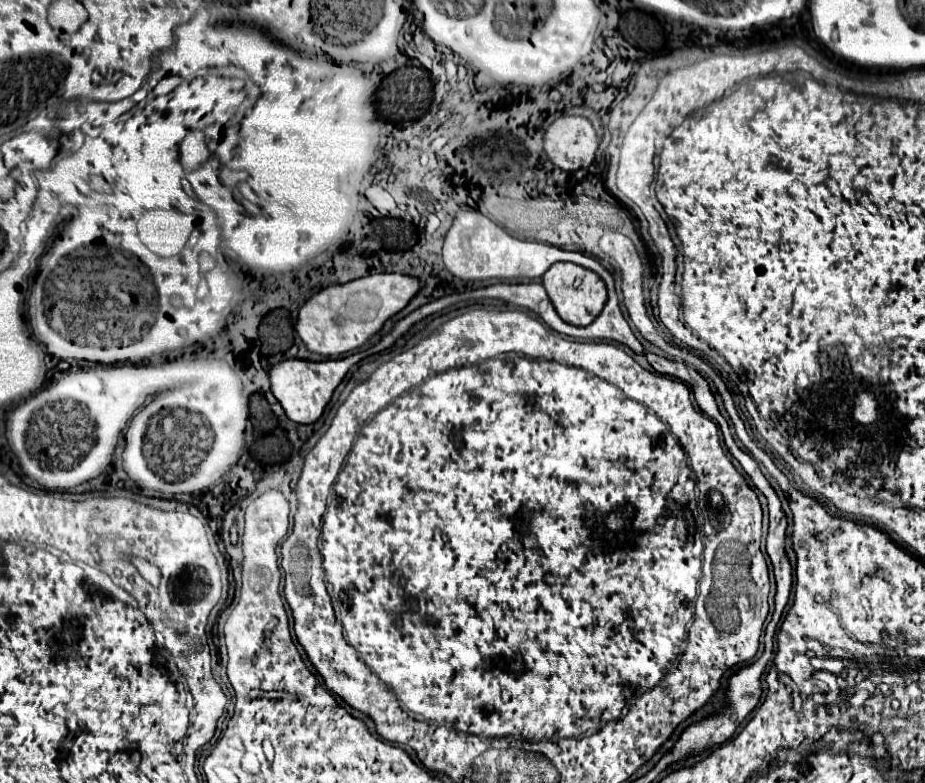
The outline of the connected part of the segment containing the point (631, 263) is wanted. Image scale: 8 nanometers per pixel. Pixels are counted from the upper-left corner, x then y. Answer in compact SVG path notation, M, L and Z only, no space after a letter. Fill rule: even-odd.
M609 231L609 233L605 233L605 235L601 237L599 247L603 249L603 253L605 253L605 255L609 255L611 259L615 259L615 261L617 261L617 265L621 267L621 273L623 273L623 295L625 295L625 314L628 314L627 311L629 311L628 316L631 317L633 324L630 321L630 318L627 319L627 321L629 321L629 326L632 327L631 329L633 333L634 331L637 332L633 327L637 327L637 329L639 329L639 333L641 333L649 343L653 343L653 345L657 345L659 349L663 349L669 357L675 357L675 359L687 359L687 357L693 357L689 351L679 349L679 347L669 345L667 341L663 341L663 339L659 337L659 333L655 331L655 327L653 327L653 323L651 323L651 319L649 319L649 315L647 315L645 297L643 297L643 261L640 253L633 244L633 241L631 241L627 235L623 235L623 233Z

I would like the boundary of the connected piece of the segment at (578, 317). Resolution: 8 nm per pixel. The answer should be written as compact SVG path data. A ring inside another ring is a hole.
M555 263L551 265L551 269L547 269L547 273L543 275L543 287L547 289L547 295L555 307L555 311L559 313L559 317L571 325L589 325L595 321L595 317L603 311L605 301L607 301L607 287L603 283L603 279L589 271L583 269L575 263Z

